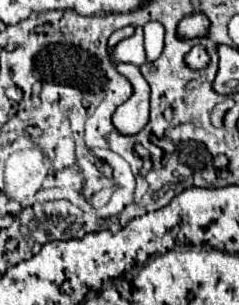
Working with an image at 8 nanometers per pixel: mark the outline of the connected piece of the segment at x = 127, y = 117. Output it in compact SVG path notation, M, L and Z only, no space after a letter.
M120 63L120 65L116 65L116 69L118 69L118 73L122 73L124 77L130 79L130 83L134 85L134 95L117 107L112 115L112 123L122 135L136 135L148 123L150 89L148 89L148 83L144 83L144 77L140 75L140 69L136 65Z

